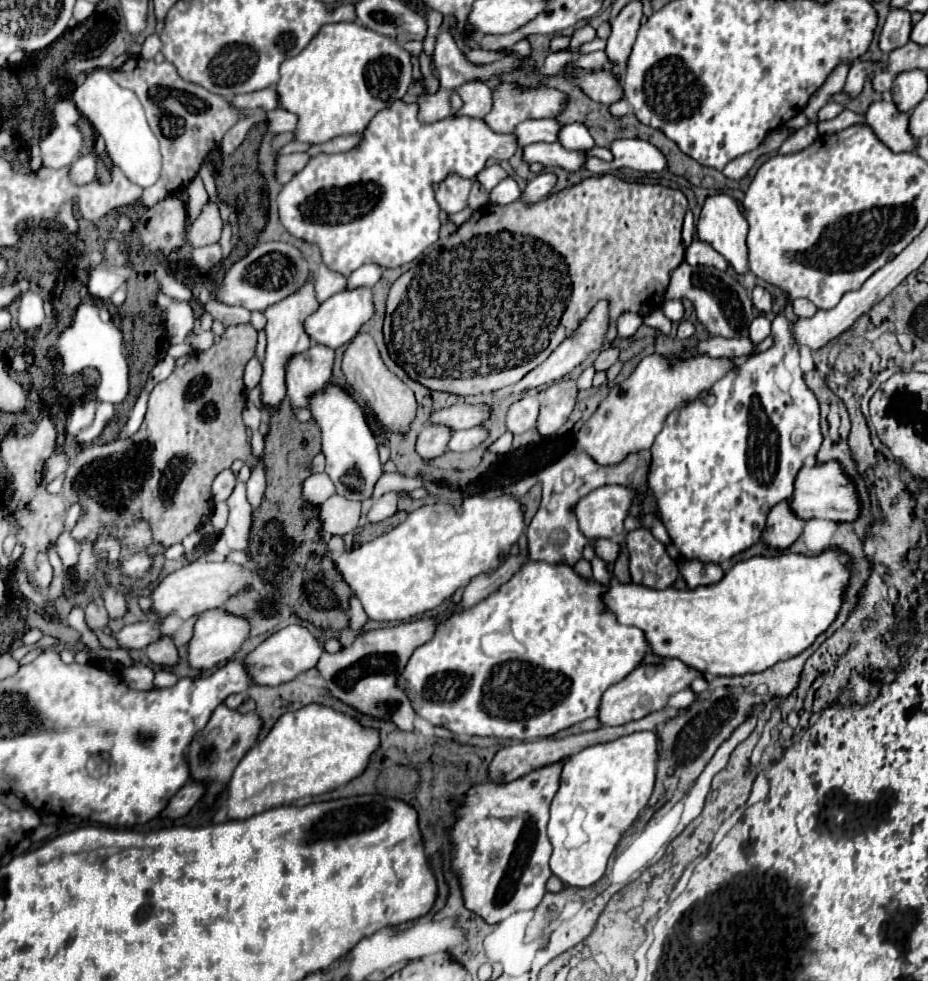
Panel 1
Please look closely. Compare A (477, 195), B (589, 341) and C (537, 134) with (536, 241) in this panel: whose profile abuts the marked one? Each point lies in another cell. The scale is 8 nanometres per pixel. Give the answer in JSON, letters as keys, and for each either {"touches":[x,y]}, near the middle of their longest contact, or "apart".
{"A":{"touches":[481,205]},"B":{"touches":[572,336]},"C":"apart"}

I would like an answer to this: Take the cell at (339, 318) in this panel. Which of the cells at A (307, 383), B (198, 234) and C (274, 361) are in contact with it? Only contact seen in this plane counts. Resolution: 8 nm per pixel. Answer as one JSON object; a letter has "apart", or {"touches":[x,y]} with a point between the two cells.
{"A":{"touches":[323,345]},"B":"apart","C":{"touches":[304,326]}}

